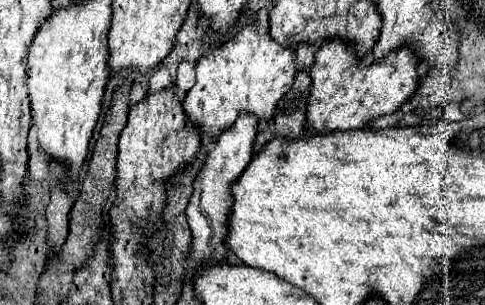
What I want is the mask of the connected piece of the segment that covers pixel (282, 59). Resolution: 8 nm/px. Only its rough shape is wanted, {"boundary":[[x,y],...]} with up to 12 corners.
{"boundary":[[255,22],[197,62],[185,114],[209,138],[273,120],[297,74]]}

